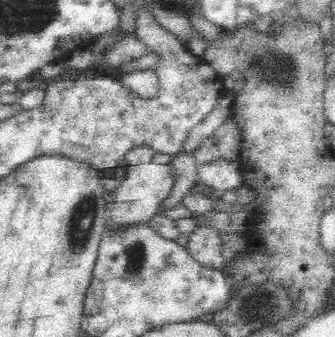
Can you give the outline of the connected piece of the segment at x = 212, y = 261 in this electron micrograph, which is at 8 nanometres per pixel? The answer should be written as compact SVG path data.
M199 226L187 235L188 251L196 257L200 263L212 268L221 268L224 257L222 257L223 244L219 237L219 230L215 227Z

